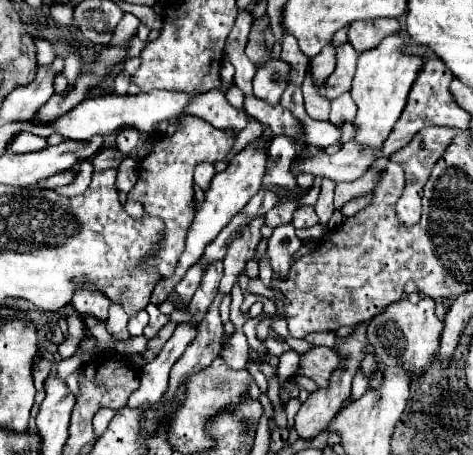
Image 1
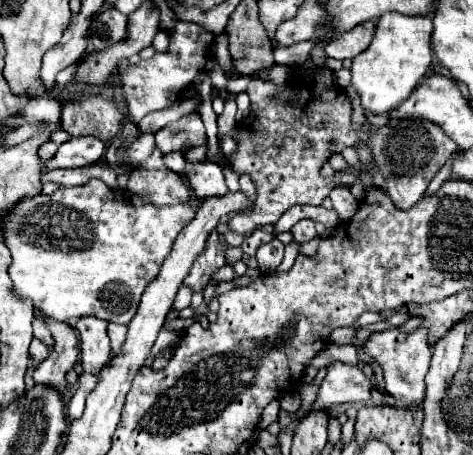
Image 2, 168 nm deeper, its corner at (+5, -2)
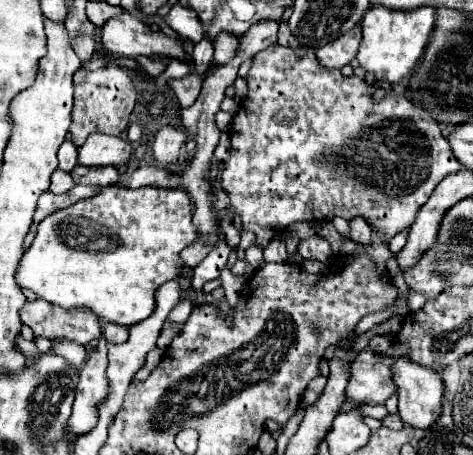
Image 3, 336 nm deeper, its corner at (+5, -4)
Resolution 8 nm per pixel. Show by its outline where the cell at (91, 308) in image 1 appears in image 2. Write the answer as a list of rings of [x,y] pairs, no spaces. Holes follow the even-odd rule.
[[[80,317],[74,325],[80,335],[80,363],[88,373],[98,373],[110,357],[106,325],[108,323],[98,317]]]

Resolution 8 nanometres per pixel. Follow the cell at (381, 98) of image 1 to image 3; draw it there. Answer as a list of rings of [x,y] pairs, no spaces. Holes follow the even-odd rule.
[[[370,7],[362,17],[362,41],[358,61],[364,71],[376,73],[376,79],[400,81],[422,57],[430,33],[434,29],[434,9],[418,7],[418,11],[392,11],[388,7]]]

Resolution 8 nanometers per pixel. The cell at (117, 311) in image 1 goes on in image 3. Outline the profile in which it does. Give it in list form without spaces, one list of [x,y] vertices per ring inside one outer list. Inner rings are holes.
[[[106,323],[106,327],[104,327],[104,339],[108,343],[124,343],[128,339],[128,327]]]

